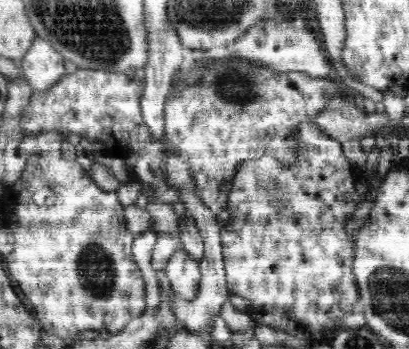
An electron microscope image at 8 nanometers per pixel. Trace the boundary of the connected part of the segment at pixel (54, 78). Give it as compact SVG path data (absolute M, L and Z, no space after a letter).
M36 37L23 56L24 77L34 92L51 90L66 75L66 58L48 40Z

